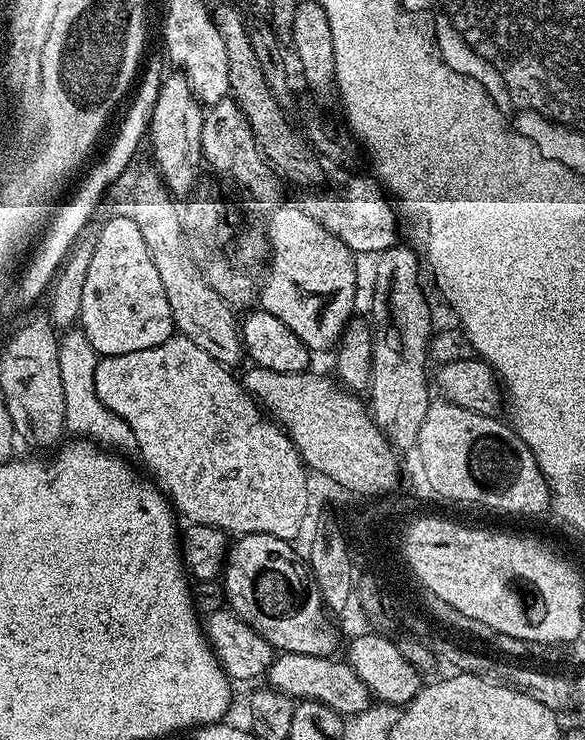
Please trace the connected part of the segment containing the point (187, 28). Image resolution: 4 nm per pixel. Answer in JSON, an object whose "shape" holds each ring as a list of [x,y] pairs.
{"shape":[[[172,8],[164,16],[164,52],[174,67],[180,68],[182,75],[188,79],[187,91],[193,92],[201,105],[216,104],[223,96],[229,95],[230,62],[227,60],[226,43],[218,26],[212,20],[211,11],[205,8]]]}

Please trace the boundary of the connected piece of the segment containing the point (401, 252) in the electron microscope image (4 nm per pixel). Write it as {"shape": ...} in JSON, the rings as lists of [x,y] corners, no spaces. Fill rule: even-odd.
{"shape":[[[407,243],[394,246],[377,255],[374,260],[376,289],[372,292],[370,315],[373,360],[366,396],[370,401],[372,419],[396,450],[415,449],[418,430],[422,430],[430,403],[428,343],[434,333],[432,308],[428,305],[428,296],[420,281],[421,257],[417,249],[411,247]]]}

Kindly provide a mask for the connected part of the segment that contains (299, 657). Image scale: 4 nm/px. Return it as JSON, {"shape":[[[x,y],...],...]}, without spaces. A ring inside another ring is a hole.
{"shape":[[[280,652],[273,659],[272,665],[268,667],[266,680],[271,687],[277,692],[281,692],[284,696],[292,697],[293,701],[317,700],[326,706],[330,706],[330,710],[334,710],[338,715],[345,718],[354,714],[360,714],[362,711],[371,707],[374,703],[372,691],[362,682],[362,678],[358,678],[356,671],[349,666],[347,659],[340,658],[336,660],[332,656],[315,656],[314,654],[298,654],[297,652]]]}

